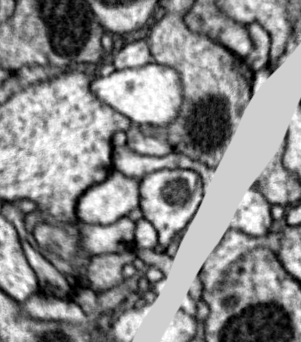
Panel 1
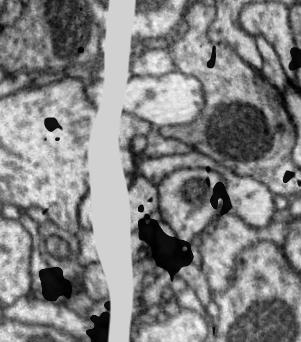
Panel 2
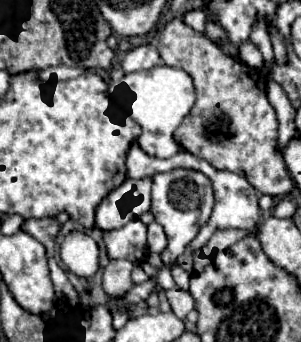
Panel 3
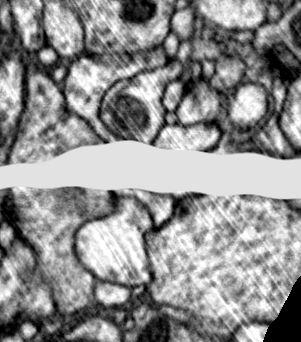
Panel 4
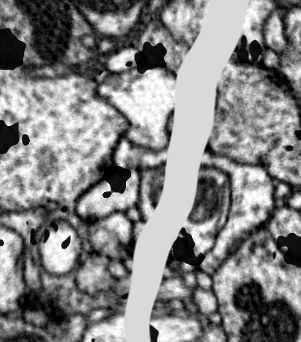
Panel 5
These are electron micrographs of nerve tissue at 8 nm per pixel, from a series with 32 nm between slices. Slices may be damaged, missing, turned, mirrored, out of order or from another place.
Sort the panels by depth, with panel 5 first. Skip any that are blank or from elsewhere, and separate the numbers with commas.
5, 4, 3, 1, 2

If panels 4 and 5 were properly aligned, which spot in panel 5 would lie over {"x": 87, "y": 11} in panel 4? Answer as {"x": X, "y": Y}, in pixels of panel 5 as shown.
{"x": 286, "y": 269}

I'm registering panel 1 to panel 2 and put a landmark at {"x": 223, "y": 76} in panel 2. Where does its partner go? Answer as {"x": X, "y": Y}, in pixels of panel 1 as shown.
{"x": 200, "y": 65}

